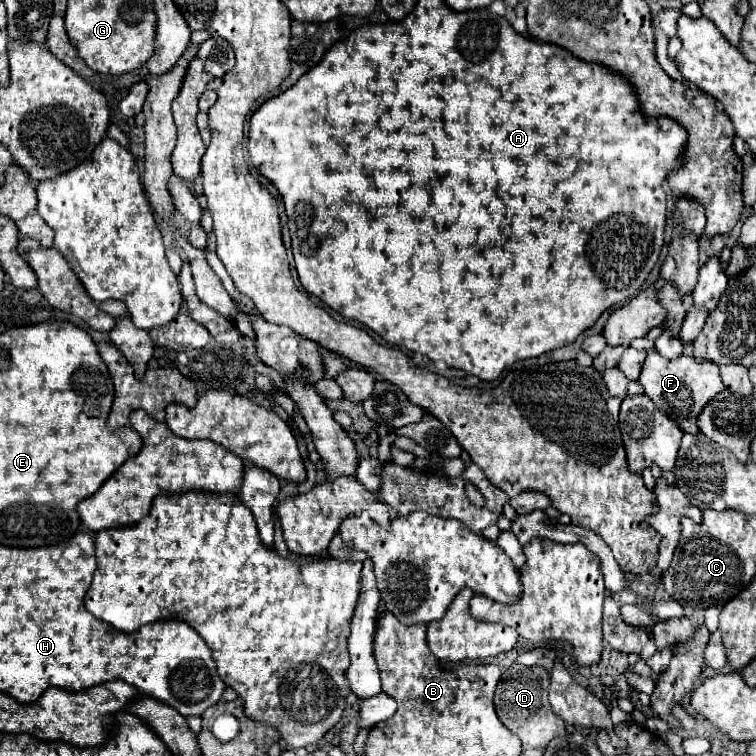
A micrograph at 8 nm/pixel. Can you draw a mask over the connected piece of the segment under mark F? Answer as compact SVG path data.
M656 349L648 351L648 357L644 361L640 379L644 387L644 393L660 407L662 411L668 411L672 419L680 425L696 425L696 415L700 413L700 407L712 399L712 395L718 395L724 385L720 377L720 369L710 359L698 359L692 355L682 353L678 359L666 359Z

